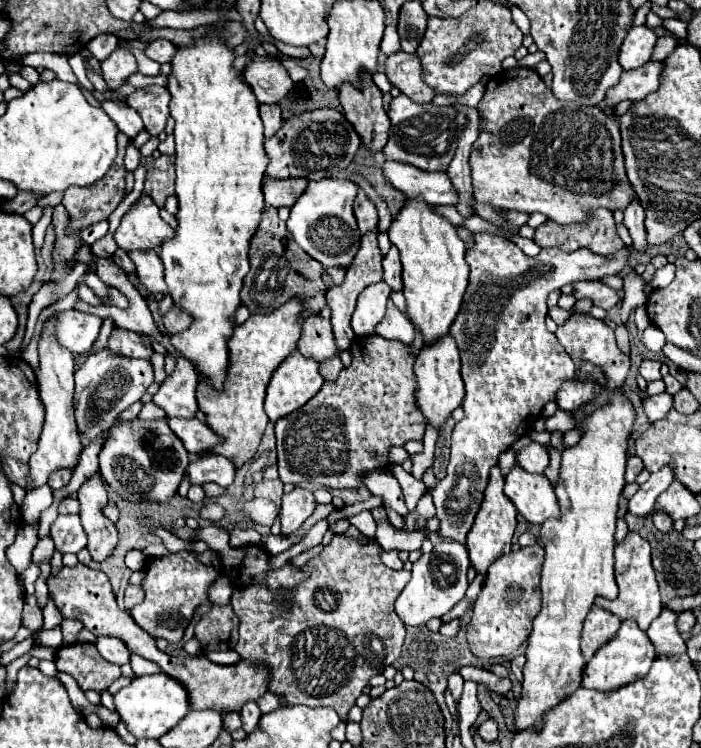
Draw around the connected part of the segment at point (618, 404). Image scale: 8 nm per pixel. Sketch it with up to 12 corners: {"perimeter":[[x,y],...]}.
{"perimeter":[[602,370],[542,524],[542,610],[514,732],[580,688],[584,618],[614,600],[634,410]]}

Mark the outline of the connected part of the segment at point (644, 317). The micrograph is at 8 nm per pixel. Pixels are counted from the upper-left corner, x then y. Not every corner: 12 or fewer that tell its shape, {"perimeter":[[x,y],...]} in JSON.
{"perimeter":[[646,306],[636,308],[638,338],[642,340],[644,330],[650,326],[650,318]]}

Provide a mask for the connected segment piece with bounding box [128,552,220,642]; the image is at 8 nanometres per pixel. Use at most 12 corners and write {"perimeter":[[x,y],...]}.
{"perimeter":[[192,552],[148,560],[146,598],[128,614],[180,642],[220,572]]}

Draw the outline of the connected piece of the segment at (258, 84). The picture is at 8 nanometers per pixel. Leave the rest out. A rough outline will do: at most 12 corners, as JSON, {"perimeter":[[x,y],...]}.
{"perimeter":[[254,60],[244,70],[260,104],[280,102],[292,80],[280,60]]}

